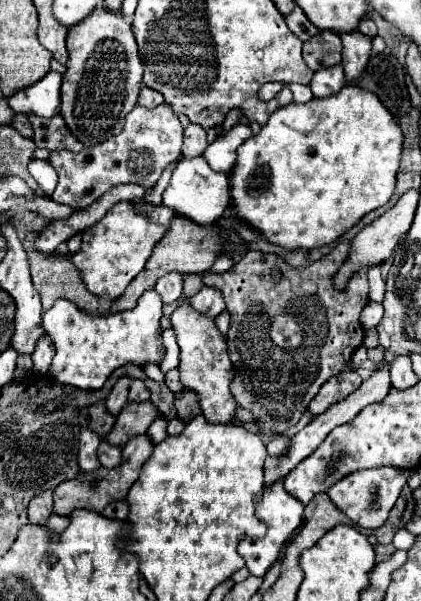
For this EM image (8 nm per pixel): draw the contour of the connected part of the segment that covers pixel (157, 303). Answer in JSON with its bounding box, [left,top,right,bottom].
[42,290,166,390]

